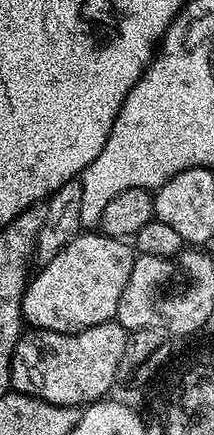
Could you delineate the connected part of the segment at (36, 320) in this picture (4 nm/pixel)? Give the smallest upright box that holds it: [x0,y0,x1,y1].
[24,231,137,333]

